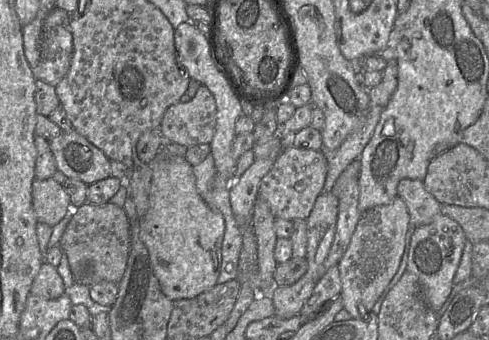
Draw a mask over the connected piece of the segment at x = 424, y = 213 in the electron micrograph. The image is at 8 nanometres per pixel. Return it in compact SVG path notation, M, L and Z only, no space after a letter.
M402 179L397 186L398 196L405 202L410 221L416 227L429 224L441 213L441 203L426 189L423 180Z

